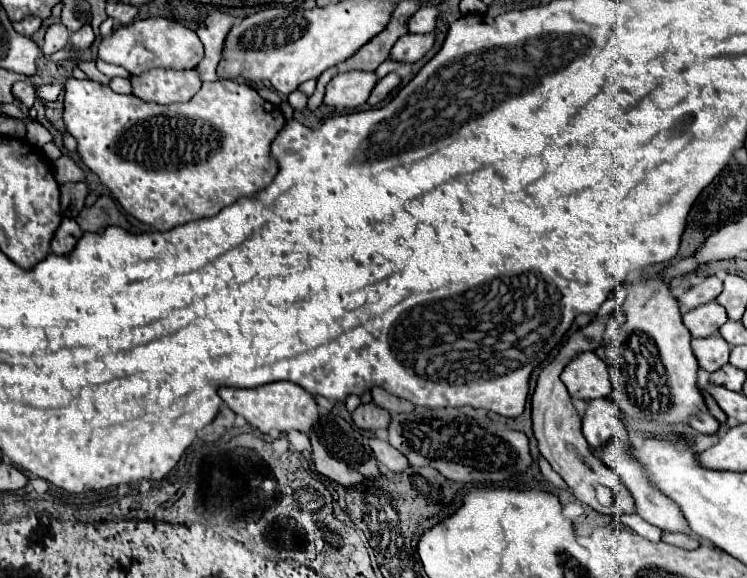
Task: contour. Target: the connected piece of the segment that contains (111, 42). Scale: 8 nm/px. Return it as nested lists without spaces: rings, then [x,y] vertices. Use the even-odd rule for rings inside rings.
[[[151,17],[145,21],[131,21],[129,25],[117,27],[109,37],[101,41],[99,59],[125,67],[131,75],[153,67],[191,69],[197,67],[203,59],[203,45],[193,29],[165,17]]]

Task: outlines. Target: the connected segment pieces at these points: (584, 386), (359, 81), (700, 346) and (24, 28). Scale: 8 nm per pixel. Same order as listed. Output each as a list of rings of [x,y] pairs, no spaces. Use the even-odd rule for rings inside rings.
[[[579,353],[561,373],[561,381],[573,399],[599,399],[611,391],[607,365],[593,353]]]
[[[347,71],[333,77],[327,85],[325,103],[335,107],[359,107],[363,105],[379,77],[367,71]]]
[[[721,335],[693,339],[691,347],[693,347],[693,353],[699,361],[699,367],[709,371],[709,373],[721,369],[729,361],[731,347],[727,345],[727,341]]]
[[[25,17],[21,21],[15,21],[13,27],[15,27],[17,33],[23,33],[25,37],[31,37],[41,27],[41,19],[39,17]]]

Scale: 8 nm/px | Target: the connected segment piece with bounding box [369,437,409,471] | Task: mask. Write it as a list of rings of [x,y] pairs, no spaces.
[[[369,437],[369,447],[373,449],[377,461],[383,467],[387,467],[389,471],[403,471],[409,467],[409,461],[397,449],[393,449],[387,441],[377,439],[377,437]]]

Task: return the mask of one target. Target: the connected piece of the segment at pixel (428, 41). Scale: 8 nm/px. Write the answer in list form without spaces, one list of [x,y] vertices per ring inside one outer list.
[[[407,33],[395,43],[395,49],[391,49],[391,59],[403,63],[415,63],[423,59],[425,53],[433,49],[433,45],[435,45],[435,33],[425,33],[425,35]]]

